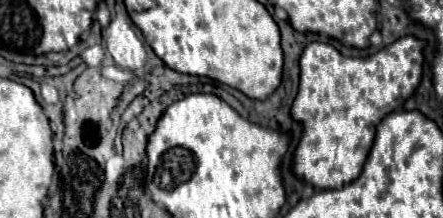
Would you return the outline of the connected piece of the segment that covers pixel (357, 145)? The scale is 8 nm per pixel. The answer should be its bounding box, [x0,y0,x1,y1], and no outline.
[291,36,423,190]

